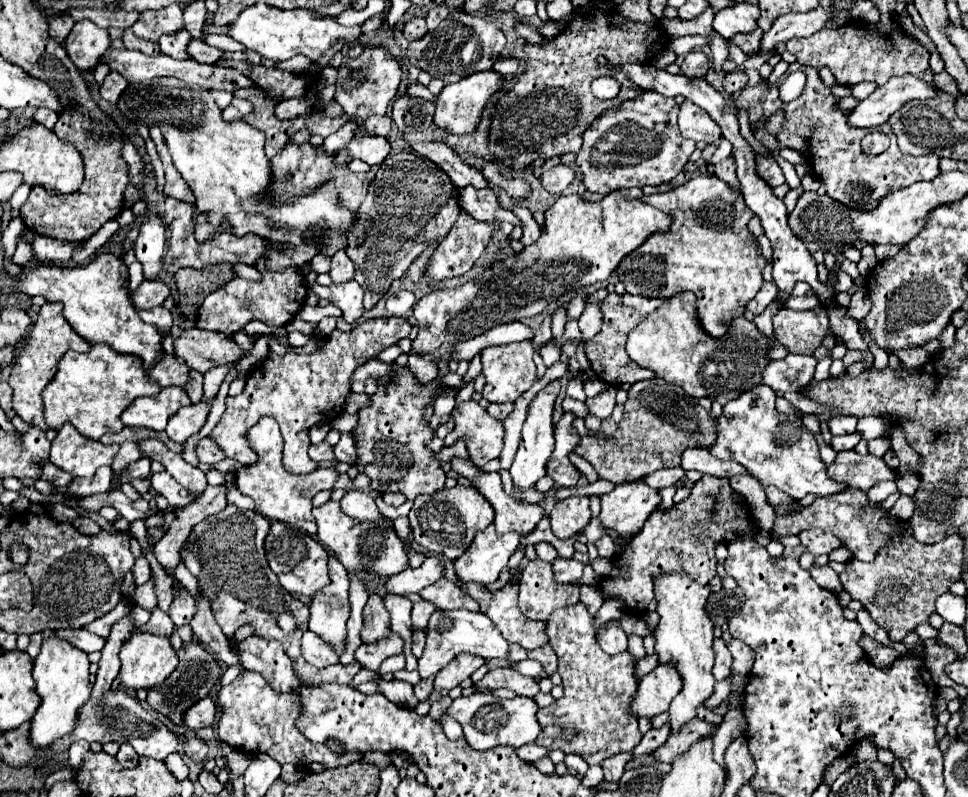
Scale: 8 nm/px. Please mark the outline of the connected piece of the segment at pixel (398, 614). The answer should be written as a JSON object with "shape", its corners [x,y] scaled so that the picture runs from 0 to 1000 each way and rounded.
{"shape":[[[401,745],[397,750],[397,758],[403,768],[405,775],[405,793],[409,793],[417,803],[417,818],[421,816],[424,821],[424,798],[426,798],[426,780],[424,780],[424,768],[426,768],[426,755],[419,753],[417,748]]]}

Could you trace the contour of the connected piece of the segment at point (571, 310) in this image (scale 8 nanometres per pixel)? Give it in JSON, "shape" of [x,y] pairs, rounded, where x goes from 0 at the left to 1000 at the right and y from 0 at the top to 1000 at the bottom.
{"shape":[[[597,369],[597,371],[587,381],[587,402],[599,399],[599,394],[601,394],[603,386],[605,386],[605,376],[607,376],[605,369]]]}

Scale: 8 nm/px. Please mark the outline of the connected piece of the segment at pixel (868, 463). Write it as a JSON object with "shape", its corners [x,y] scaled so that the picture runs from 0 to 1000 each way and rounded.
{"shape":[[[882,565],[866,567],[862,580],[853,587],[853,595],[864,605],[874,605],[880,612],[890,617],[899,615],[903,607],[911,602],[926,602],[926,592],[921,592],[911,575],[901,570],[888,572]]]}

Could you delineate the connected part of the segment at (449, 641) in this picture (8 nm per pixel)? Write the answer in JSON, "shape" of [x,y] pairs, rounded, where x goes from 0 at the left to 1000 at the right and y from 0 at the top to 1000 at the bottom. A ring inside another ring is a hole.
{"shape":[[[450,765],[444,773],[442,785],[440,785],[440,813],[438,813],[436,826],[432,828],[434,851],[440,853],[440,851],[448,848],[452,841],[457,841],[475,818],[488,818],[488,821],[494,821],[494,823],[498,823],[502,828],[519,826],[525,818],[525,806],[517,798],[517,793],[512,793],[512,785],[508,783],[508,778],[504,773],[500,773],[498,768]],[[481,806],[483,806],[483,811],[488,808],[488,813],[483,813]]]}

